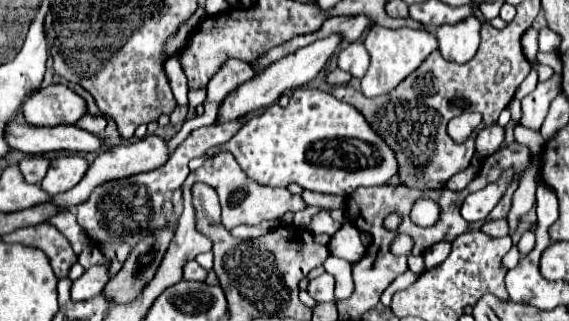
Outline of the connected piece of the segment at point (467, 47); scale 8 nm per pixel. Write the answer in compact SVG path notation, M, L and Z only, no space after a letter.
M470 16L460 24L444 24L436 30L440 52L448 62L466 64L480 44L480 20Z

